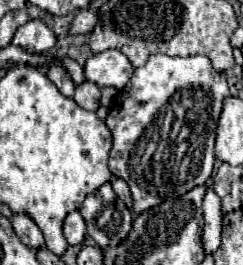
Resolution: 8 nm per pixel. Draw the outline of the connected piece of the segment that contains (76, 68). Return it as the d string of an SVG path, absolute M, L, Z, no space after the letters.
M64 58L64 64L66 64L74 84L82 84L84 82L84 70L82 70L82 66L76 60L70 60L70 58Z

